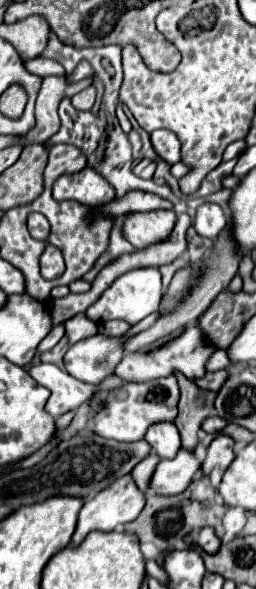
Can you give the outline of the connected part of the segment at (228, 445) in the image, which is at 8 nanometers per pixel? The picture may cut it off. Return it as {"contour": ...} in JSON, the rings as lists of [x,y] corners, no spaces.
{"contour":[[[219,434],[219,436],[211,442],[211,446],[209,446],[209,452],[207,452],[207,458],[205,458],[201,470],[203,470],[203,472],[211,472],[213,466],[219,466],[221,470],[225,470],[225,468],[233,462],[233,458],[235,458],[235,454],[233,454],[233,444],[235,444],[235,440],[233,440],[231,436]]]}

